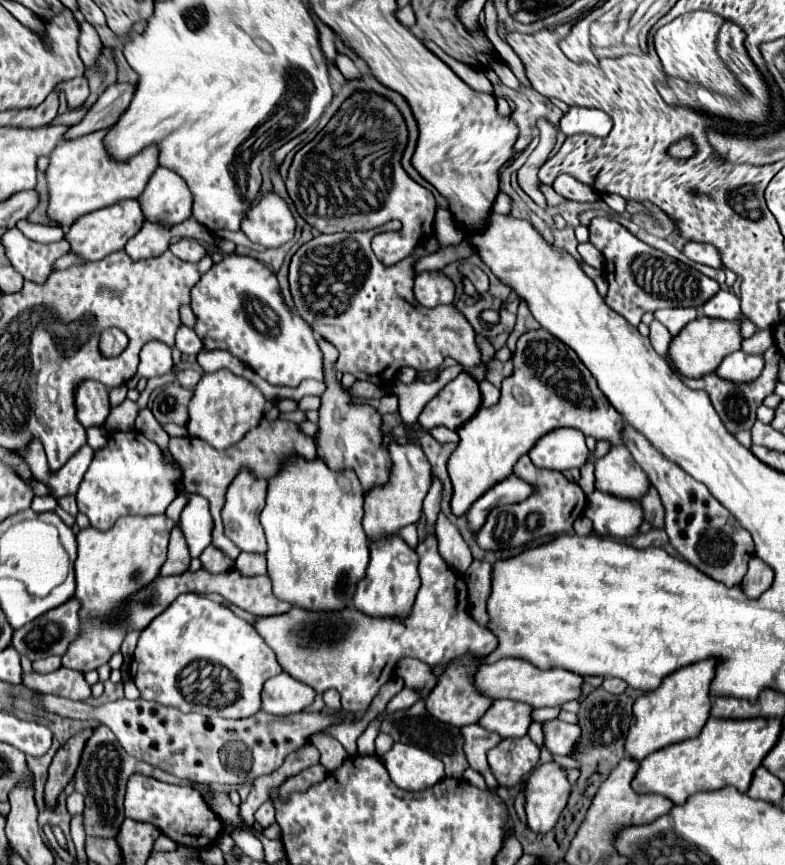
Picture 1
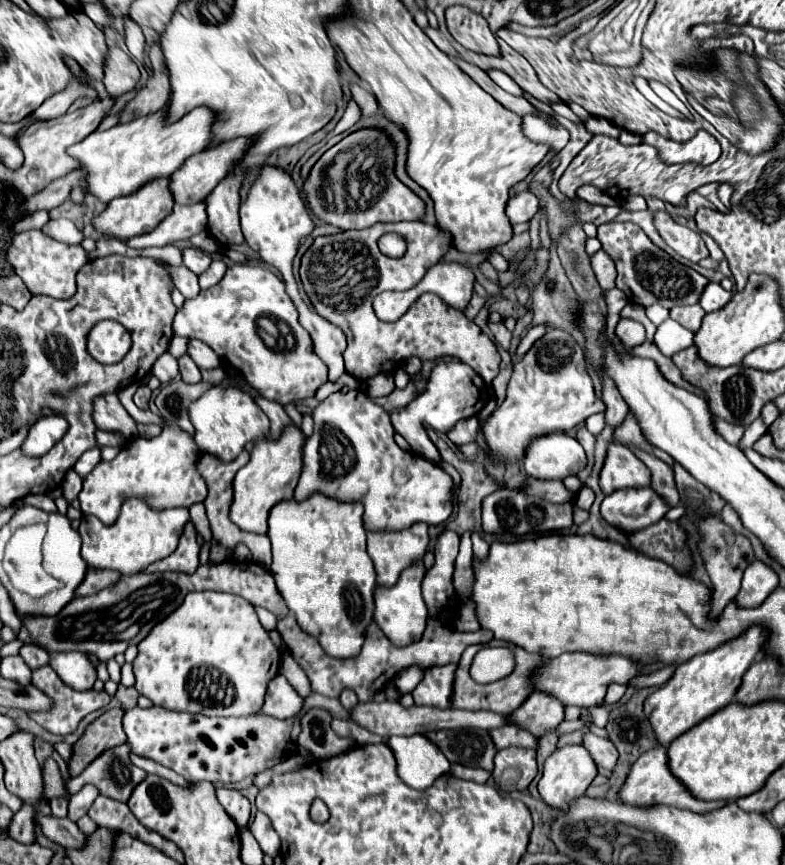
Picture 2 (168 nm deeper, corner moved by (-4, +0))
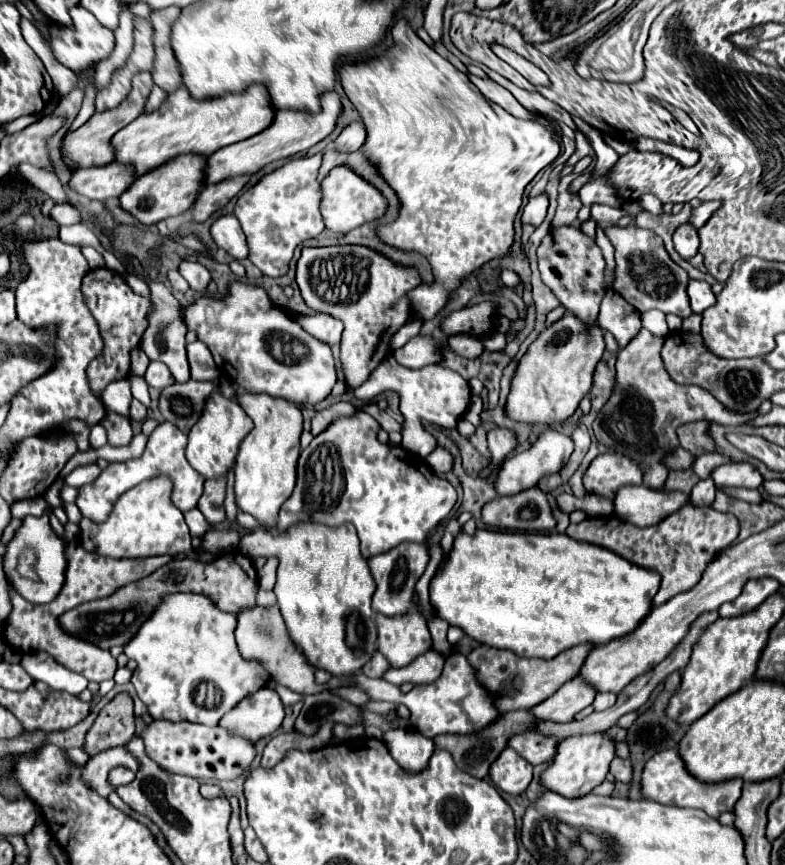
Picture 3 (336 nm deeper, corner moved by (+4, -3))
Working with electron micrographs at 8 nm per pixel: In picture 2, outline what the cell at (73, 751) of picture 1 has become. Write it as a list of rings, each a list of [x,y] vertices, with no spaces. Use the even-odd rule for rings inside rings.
[[[109,709],[85,729],[83,737],[73,747],[73,757],[69,767],[71,777],[77,777],[81,771],[85,771],[85,767],[93,759],[97,759],[97,755],[101,755],[103,751],[127,743],[121,719],[123,719],[123,709]],[[113,721],[115,721],[115,733],[113,733]]]

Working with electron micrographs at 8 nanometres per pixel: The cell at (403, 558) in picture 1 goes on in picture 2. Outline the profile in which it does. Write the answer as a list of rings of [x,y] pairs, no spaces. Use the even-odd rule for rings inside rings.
[[[417,563],[417,567],[409,567],[401,573],[399,583],[391,589],[375,589],[375,623],[379,629],[387,635],[387,639],[395,647],[405,647],[421,639],[427,623],[427,607],[421,595],[421,581],[425,575],[423,563]]]

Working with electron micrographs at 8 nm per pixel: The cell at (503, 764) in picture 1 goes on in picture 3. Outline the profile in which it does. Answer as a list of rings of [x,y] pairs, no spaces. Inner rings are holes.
[[[505,748],[499,754],[497,762],[493,762],[489,770],[489,778],[495,788],[517,796],[525,792],[525,788],[529,786],[533,778],[533,766],[523,756],[519,756],[515,750]]]

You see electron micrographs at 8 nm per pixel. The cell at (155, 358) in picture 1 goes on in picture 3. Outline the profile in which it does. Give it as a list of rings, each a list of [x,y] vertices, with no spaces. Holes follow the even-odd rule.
[[[151,362],[149,368],[147,368],[147,372],[145,372],[145,380],[147,380],[149,386],[159,388],[159,390],[175,382],[173,376],[171,376],[171,372],[169,372],[169,368],[163,362]]]

